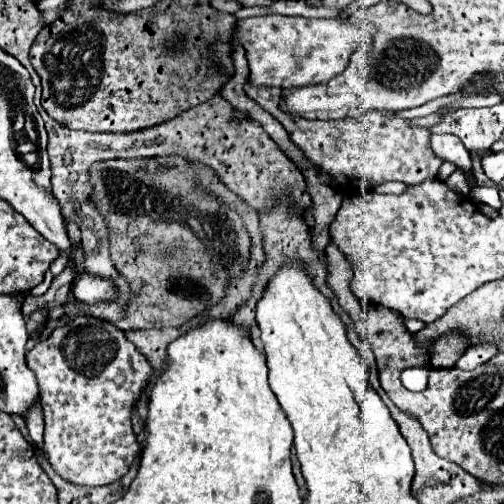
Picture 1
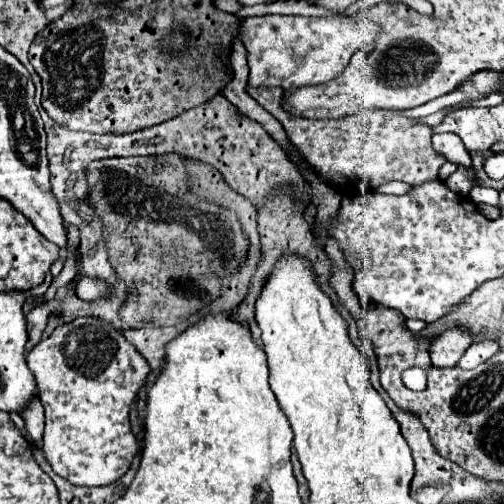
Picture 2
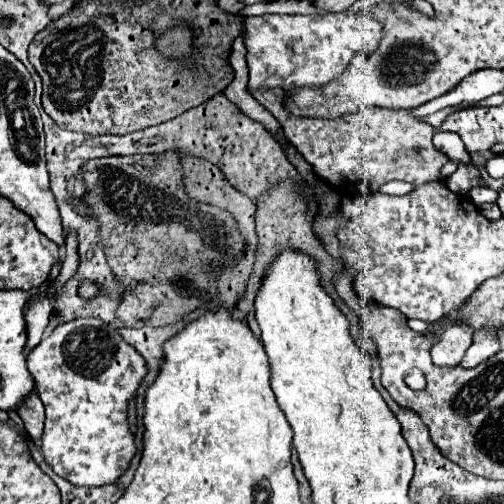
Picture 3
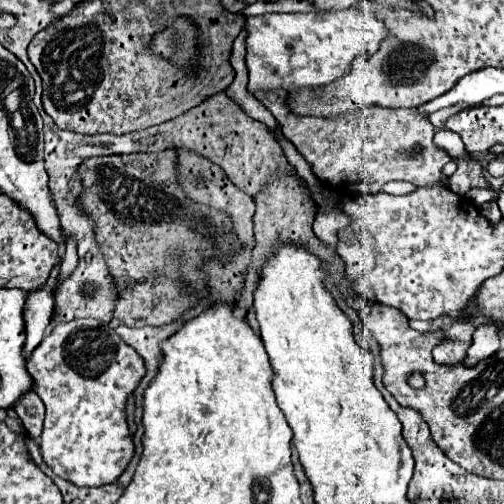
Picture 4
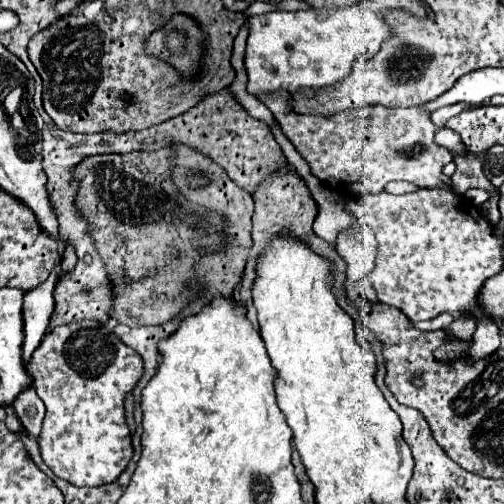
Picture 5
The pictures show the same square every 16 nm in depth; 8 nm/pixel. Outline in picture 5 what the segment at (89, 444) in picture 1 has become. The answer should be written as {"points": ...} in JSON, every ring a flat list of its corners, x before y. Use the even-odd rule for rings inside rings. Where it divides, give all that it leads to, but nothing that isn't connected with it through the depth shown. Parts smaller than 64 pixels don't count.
{"points":[[78,320,54,328,45,336,28,362,34,388,46,404,46,418,40,432,40,454,44,464,62,480,74,486,102,486,114,482,132,458,132,436,124,418,124,396,132,392,142,376,142,358,122,344,114,332,96,320]]}

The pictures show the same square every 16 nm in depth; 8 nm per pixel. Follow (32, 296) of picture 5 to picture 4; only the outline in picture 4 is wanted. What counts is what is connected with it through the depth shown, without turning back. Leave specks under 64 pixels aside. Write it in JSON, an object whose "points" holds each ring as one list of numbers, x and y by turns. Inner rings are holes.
{"points":[[52,278,46,280,46,284,42,284,38,290,40,292,30,292,26,296,24,302,24,322,26,322,26,342,24,342,24,358,28,360,32,350,40,344,40,340,44,338,44,330,50,322,50,316,54,312,54,300,50,302,50,290,54,288],[42,298,48,298,42,300]]}

